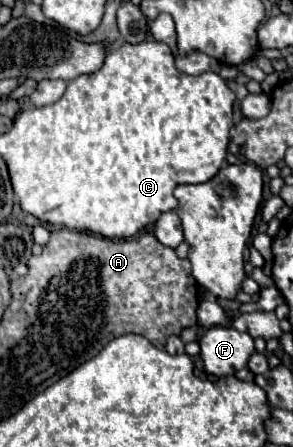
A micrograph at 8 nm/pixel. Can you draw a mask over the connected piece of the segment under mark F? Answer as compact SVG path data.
M209 327L199 339L201 359L205 373L215 377L227 377L243 369L249 357L255 353L253 337L233 327Z

